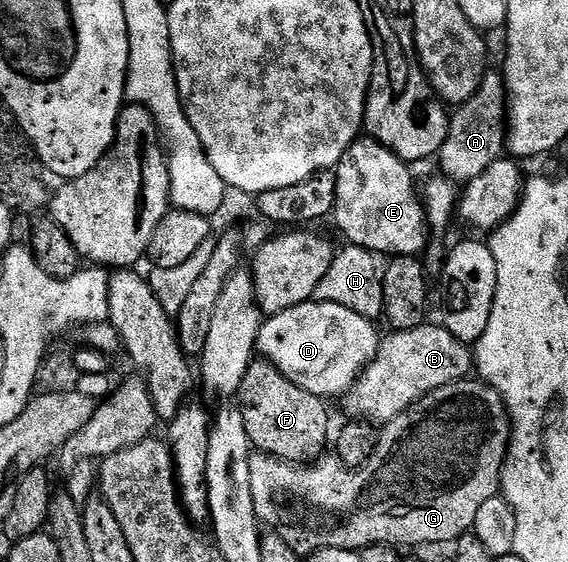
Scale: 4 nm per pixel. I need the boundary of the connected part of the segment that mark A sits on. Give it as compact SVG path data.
M485 72L474 97L449 118L448 135L438 156L443 176L457 185L469 184L503 156L507 144L507 91L501 72Z

